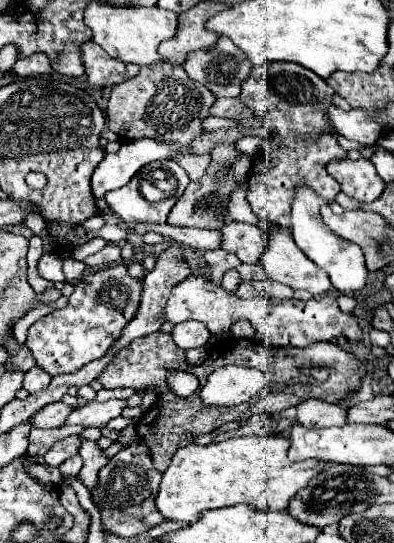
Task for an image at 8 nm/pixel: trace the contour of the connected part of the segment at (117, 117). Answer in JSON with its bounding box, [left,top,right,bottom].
[106,66,216,182]

